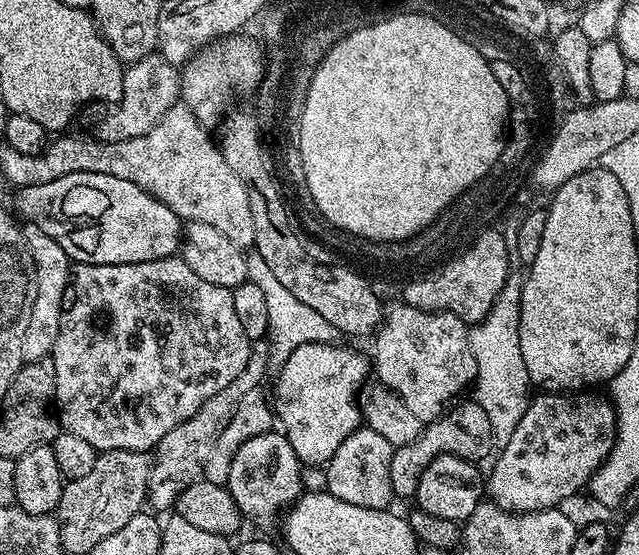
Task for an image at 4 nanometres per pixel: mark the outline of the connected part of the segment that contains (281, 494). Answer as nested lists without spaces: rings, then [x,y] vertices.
[[[272,431],[253,435],[249,443],[241,443],[237,455],[233,457],[233,467],[229,467],[226,487],[233,495],[240,514],[255,521],[271,521],[275,516],[291,508],[305,492],[303,486],[304,466],[293,451],[287,434]]]

